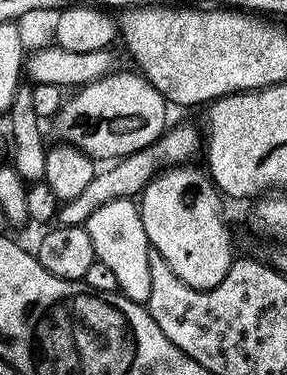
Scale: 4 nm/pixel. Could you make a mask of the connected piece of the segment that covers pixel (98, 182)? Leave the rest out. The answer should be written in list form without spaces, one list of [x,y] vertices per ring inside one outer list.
[[[174,125],[168,128],[162,136],[153,144],[139,149],[130,156],[120,158],[105,171],[96,172],[92,182],[77,195],[76,199],[64,202],[58,213],[56,222],[60,226],[84,226],[93,211],[97,211],[99,206],[107,202],[115,201],[117,198],[134,198],[151,182],[152,178],[158,176],[165,168],[183,167],[190,164],[191,159],[195,158],[198,151],[203,147],[202,134],[191,125]]]

